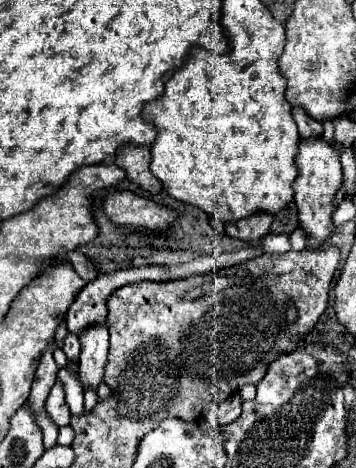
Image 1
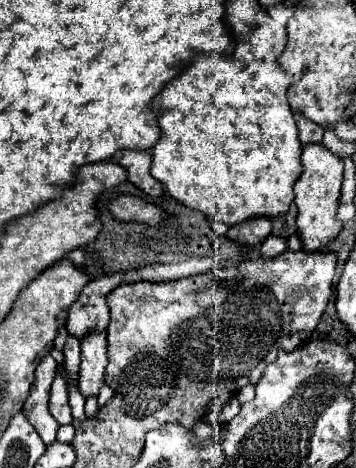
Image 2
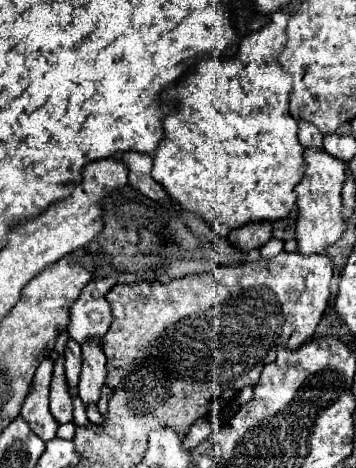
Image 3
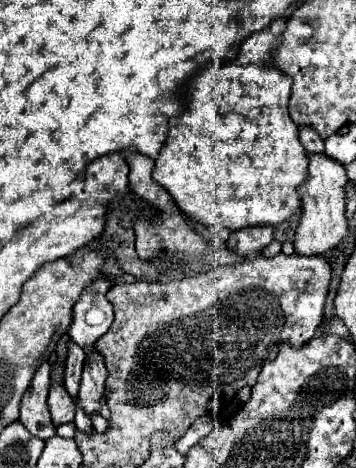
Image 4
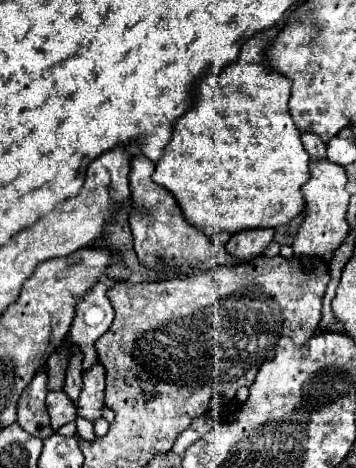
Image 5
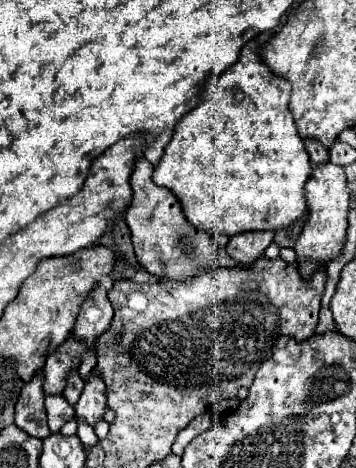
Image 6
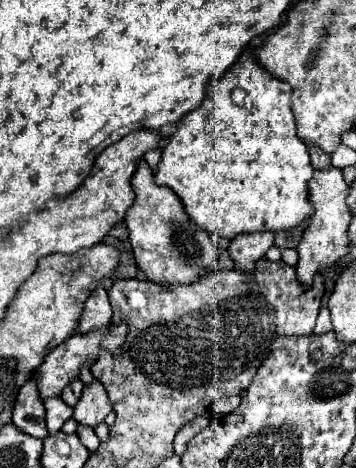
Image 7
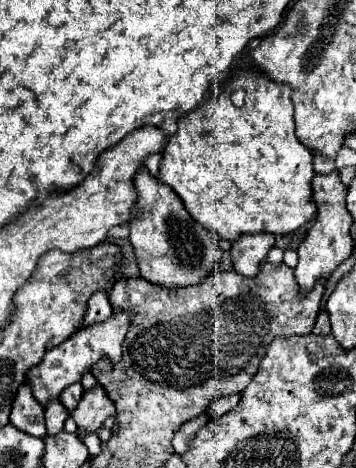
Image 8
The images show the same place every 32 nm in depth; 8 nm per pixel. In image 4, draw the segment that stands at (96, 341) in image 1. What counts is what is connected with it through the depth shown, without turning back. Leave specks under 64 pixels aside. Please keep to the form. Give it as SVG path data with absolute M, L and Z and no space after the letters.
M94 350L92 360L88 362L88 366L84 366L78 394L78 406L84 410L86 416L100 412L100 402L104 398L104 380L106 380L106 366L102 356Z

